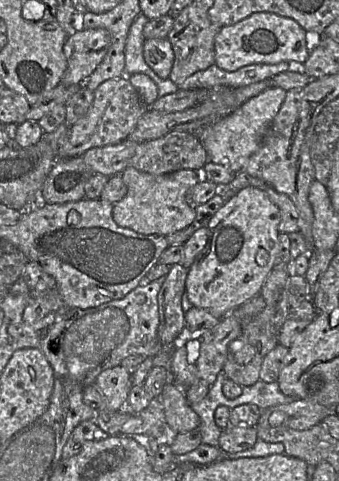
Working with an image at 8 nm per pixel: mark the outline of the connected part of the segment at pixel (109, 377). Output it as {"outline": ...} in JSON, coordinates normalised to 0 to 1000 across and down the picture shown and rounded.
{"outline":[[[360,759],[301,771],[277,800],[316,832],[330,854],[369,852],[383,811],[392,802],[386,778]]]}

